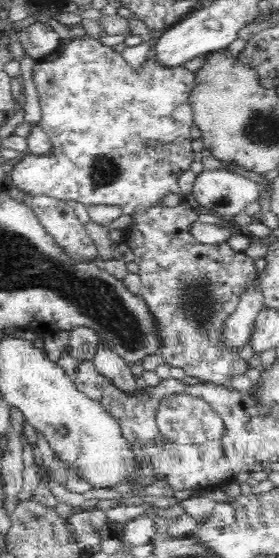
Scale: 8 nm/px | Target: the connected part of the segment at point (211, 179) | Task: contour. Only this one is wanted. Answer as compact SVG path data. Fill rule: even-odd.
M221 169L200 173L191 194L199 209L209 209L221 215L222 220L233 221L252 202L259 201L259 188L254 180Z

